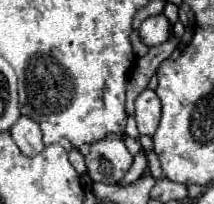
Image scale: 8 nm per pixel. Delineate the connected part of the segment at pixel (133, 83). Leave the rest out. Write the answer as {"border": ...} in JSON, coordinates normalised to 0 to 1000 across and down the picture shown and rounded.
{"border":[[[850,113],[813,123],[813,172],[776,211],[757,211],[738,230],[710,230],[682,279],[664,279],[664,289],[636,299],[626,348],[607,358],[607,387],[598,387],[598,436],[589,436],[589,544],[598,544],[598,564],[626,554],[626,485],[682,436],[701,377],[729,358],[729,338],[748,328],[748,309],[766,289],[785,289],[794,260],[841,211],[841,162],[850,152],[860,152]]]}

